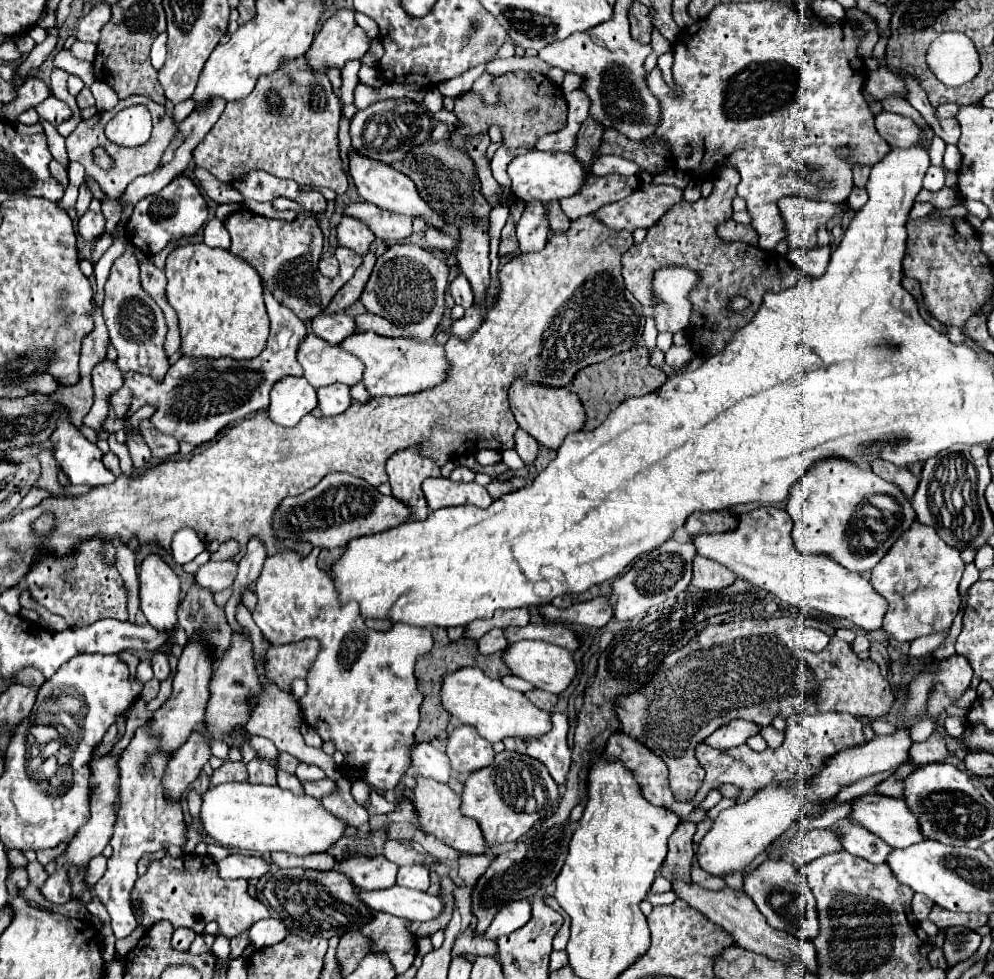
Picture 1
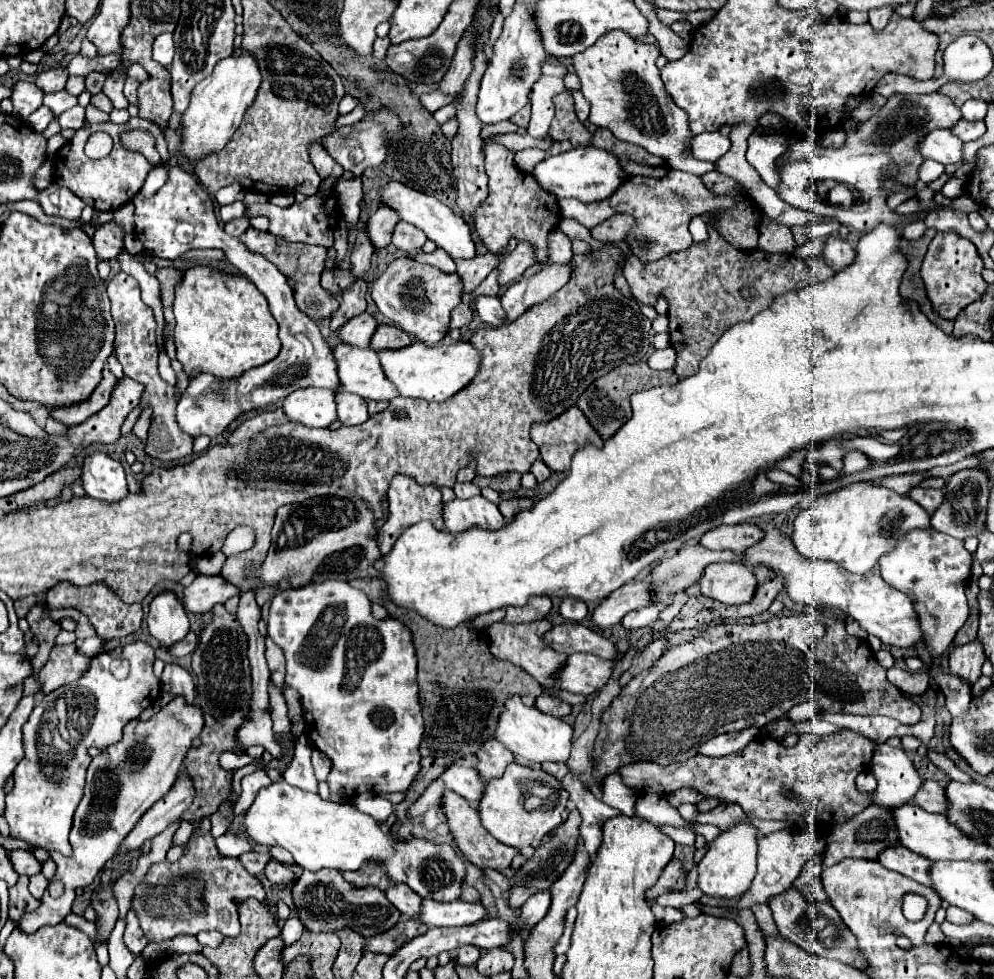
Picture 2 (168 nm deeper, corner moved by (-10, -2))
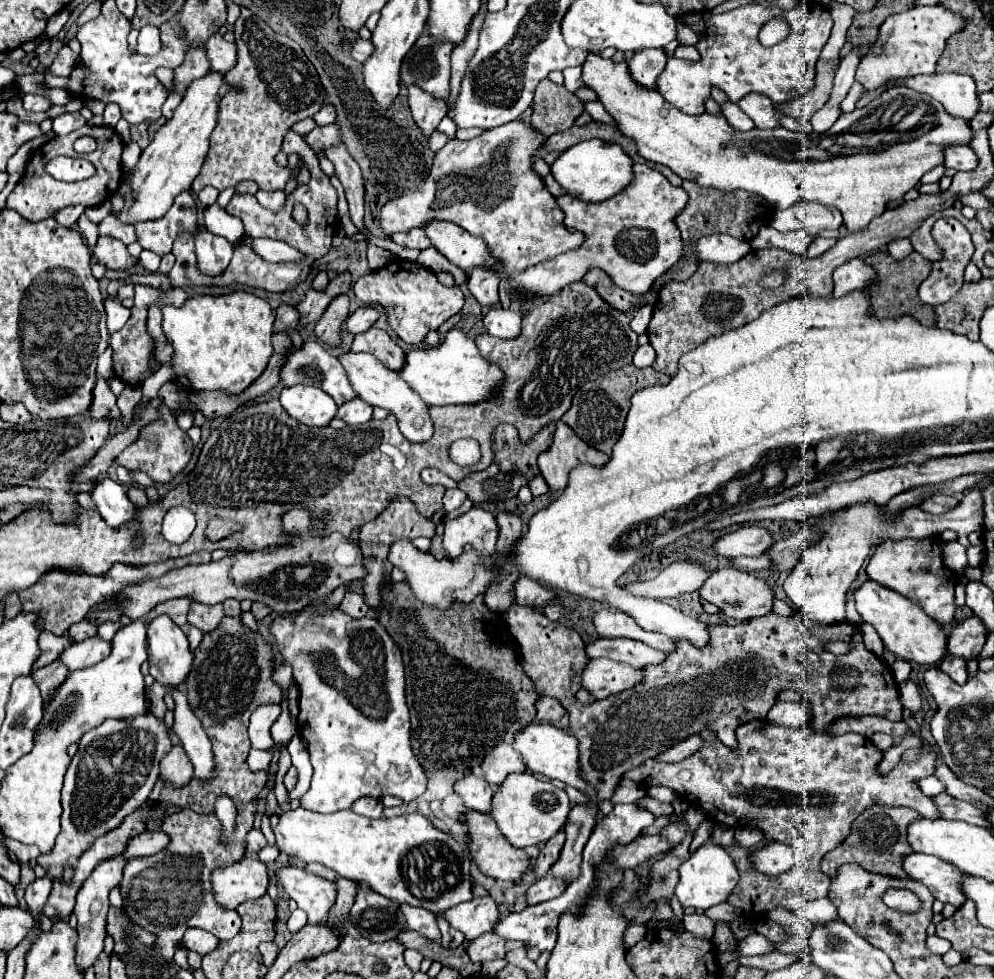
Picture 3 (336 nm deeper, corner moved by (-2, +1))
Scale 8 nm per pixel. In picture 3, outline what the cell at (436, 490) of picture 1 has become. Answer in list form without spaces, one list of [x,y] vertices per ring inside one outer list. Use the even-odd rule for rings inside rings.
[[[471,508],[457,518],[445,520],[443,548],[449,556],[459,556],[465,544],[471,544],[477,554],[491,556],[497,542],[497,522],[495,516],[483,508]]]

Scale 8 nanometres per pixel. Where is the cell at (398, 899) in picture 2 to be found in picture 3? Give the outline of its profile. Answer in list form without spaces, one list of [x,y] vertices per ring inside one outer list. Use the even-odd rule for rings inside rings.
[[[401,904],[401,912],[405,914],[409,930],[415,930],[429,940],[437,940],[441,936],[439,928],[437,928],[437,916],[433,912],[411,906],[411,904]]]

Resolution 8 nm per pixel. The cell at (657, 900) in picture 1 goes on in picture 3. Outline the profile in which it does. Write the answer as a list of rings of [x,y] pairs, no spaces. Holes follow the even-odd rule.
[[[685,914],[683,926],[695,936],[713,936],[715,922],[705,914]]]

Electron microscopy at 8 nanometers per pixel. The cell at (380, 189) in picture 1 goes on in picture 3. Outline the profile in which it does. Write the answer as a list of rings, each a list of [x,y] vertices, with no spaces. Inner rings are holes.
[[[429,220],[423,226],[425,236],[429,236],[431,246],[435,246],[449,262],[461,270],[471,270],[473,266],[487,266],[501,270],[497,260],[489,254],[485,242],[477,236],[471,236],[461,226],[447,220]]]

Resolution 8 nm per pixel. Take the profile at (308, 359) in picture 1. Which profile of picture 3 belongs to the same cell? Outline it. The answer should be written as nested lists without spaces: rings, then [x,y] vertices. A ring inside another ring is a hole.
[[[345,352],[339,356],[339,360],[341,360],[341,366],[345,368],[349,382],[353,386],[353,390],[357,392],[357,396],[371,406],[381,406],[381,408],[387,408],[389,412],[393,412],[397,416],[401,432],[407,440],[427,442],[433,436],[433,422],[429,418],[429,406],[407,386],[407,382],[403,382],[397,376],[397,372],[385,368],[375,356],[369,356],[365,352]]]

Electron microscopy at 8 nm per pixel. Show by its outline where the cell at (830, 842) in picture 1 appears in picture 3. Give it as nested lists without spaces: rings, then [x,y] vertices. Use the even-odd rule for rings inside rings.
[[[869,806],[865,812],[857,816],[851,824],[851,834],[831,850],[829,854],[823,856],[821,860],[821,870],[831,876],[841,864],[845,862],[857,862],[865,870],[877,872],[877,874],[887,874],[887,876],[899,876],[905,878],[905,872],[901,870],[901,860],[903,856],[911,854],[911,846],[907,844],[907,824],[921,818],[915,810],[909,808],[889,808],[889,806]]]

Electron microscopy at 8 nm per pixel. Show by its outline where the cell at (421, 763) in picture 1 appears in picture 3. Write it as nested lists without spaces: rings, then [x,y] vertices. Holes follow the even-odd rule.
[[[469,772],[461,780],[457,780],[453,790],[455,790],[455,794],[459,794],[463,798],[467,808],[477,810],[477,812],[491,810],[491,796],[495,794],[495,790],[483,778],[475,776],[473,772]]]

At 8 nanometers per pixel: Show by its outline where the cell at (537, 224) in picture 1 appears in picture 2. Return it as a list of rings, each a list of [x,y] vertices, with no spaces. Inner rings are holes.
[[[517,243],[517,247],[511,253],[501,255],[499,265],[497,265],[497,283],[501,285],[509,285],[515,279],[519,279],[523,275],[523,271],[527,267],[531,267],[533,261],[533,247],[529,247],[529,243]]]

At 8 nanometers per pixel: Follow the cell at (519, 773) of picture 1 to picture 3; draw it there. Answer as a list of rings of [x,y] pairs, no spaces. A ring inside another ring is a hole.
[[[529,772],[509,774],[505,782],[493,796],[491,802],[491,816],[497,822],[501,834],[517,848],[525,848],[529,844],[543,844],[547,842],[557,830],[563,828],[567,820],[571,804],[567,792],[553,786],[549,780],[539,780]]]

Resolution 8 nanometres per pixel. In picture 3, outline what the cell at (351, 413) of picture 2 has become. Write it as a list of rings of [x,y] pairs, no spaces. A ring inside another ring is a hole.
[[[357,398],[357,400],[349,400],[349,402],[341,404],[337,410],[337,418],[341,418],[343,422],[347,422],[351,426],[357,426],[357,424],[363,424],[365,420],[371,420],[371,412],[373,412],[373,408]]]

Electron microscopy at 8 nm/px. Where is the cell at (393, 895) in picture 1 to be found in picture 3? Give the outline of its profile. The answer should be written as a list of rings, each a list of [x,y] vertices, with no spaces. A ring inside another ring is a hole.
[[[485,896],[447,908],[441,916],[451,924],[451,928],[461,930],[467,940],[473,940],[485,932],[491,932],[499,918],[499,910],[495,900],[491,896]]]

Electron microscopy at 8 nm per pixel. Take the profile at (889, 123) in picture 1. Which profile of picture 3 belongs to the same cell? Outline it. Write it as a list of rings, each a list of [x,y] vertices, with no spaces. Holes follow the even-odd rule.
[[[957,144],[957,148],[945,148],[943,164],[953,170],[973,170],[977,166],[977,156],[967,144]]]

